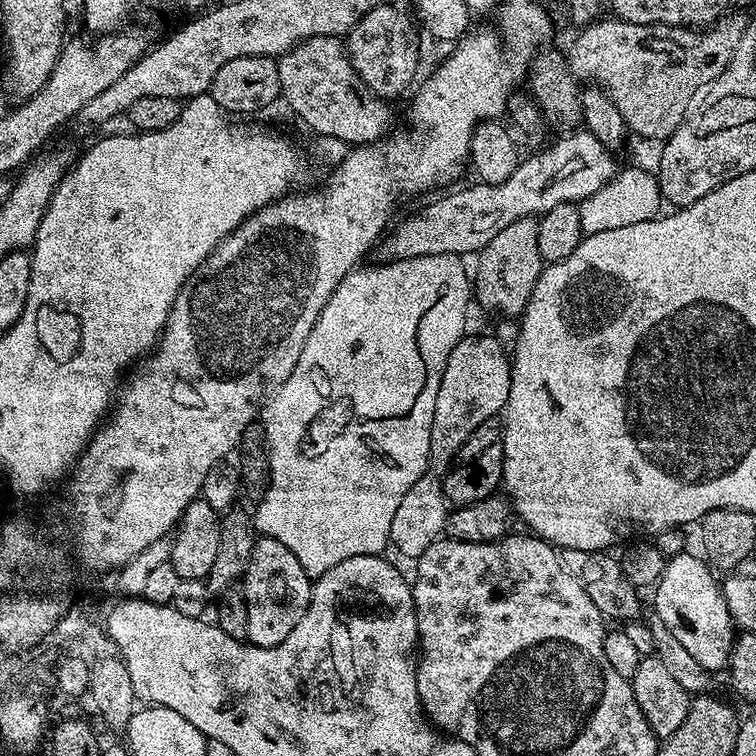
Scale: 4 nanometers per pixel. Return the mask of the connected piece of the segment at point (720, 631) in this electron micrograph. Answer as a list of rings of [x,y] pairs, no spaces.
[[[684,552],[665,563],[662,578],[654,586],[654,612],[662,618],[662,622],[666,622],[666,630],[670,630],[670,634],[686,646],[687,652],[702,662],[709,672],[716,674],[719,668],[720,671],[727,669],[732,653],[734,625],[717,573],[699,555],[696,556]]]

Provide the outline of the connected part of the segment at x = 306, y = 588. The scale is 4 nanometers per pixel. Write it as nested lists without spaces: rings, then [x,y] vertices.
[[[260,536],[254,542],[250,560],[242,577],[244,601],[246,602],[246,634],[247,643],[256,644],[260,648],[273,648],[302,622],[302,614],[306,614],[306,606],[310,606],[313,577],[302,570],[302,562],[269,536]]]

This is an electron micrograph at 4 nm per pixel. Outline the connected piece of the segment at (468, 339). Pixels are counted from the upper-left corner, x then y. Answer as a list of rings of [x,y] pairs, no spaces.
[[[468,334],[455,344],[443,370],[442,382],[439,383],[434,422],[431,423],[430,430],[428,470],[422,479],[436,480],[436,488],[443,484],[443,478],[459,457],[462,443],[466,442],[482,422],[487,418],[497,417],[508,404],[511,377],[511,359],[505,345],[495,335]]]

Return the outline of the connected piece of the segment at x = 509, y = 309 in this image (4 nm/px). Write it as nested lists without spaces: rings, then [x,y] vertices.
[[[535,219],[519,220],[506,226],[502,234],[498,234],[478,254],[480,260],[474,272],[474,300],[488,312],[497,312],[500,318],[519,318],[530,302],[530,294],[534,294],[534,286],[538,282],[546,262],[538,250],[538,223]]]

